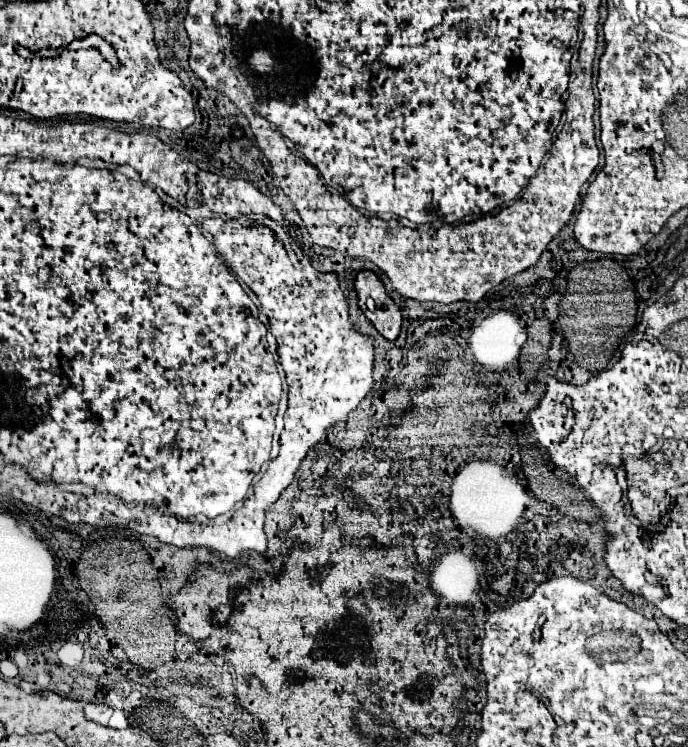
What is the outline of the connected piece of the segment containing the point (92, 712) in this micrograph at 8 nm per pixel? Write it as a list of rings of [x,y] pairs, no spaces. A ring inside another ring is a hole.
[[[84,704],[84,714],[92,722],[108,726],[108,718],[112,716],[112,708],[108,704]]]

